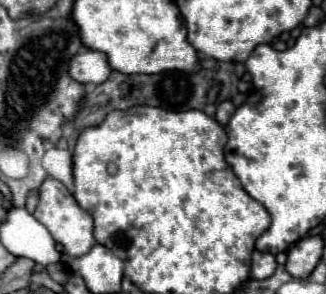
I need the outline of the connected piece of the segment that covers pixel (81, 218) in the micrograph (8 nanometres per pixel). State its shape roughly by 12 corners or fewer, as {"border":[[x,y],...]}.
{"border":[[46,179],[34,217],[72,257],[96,243],[92,217]]}

